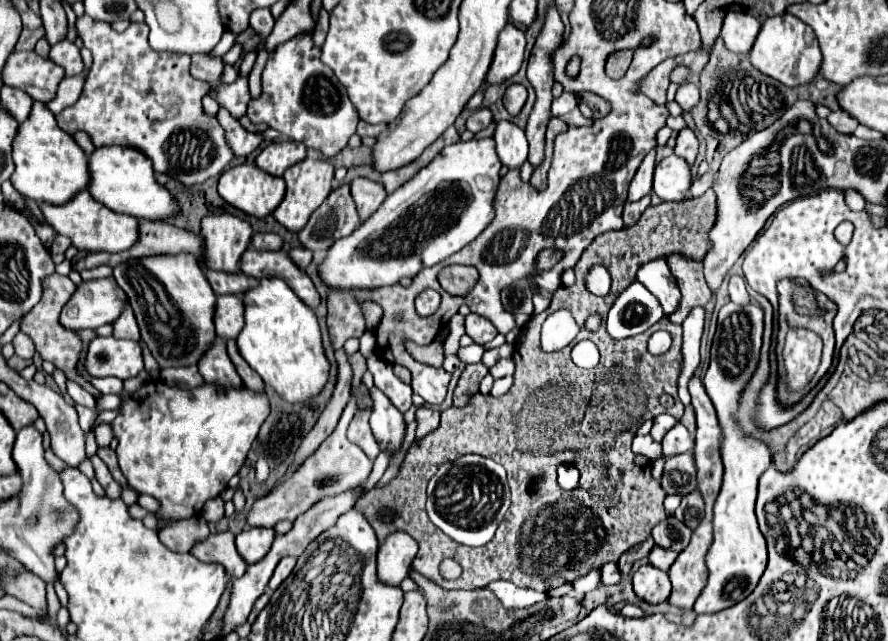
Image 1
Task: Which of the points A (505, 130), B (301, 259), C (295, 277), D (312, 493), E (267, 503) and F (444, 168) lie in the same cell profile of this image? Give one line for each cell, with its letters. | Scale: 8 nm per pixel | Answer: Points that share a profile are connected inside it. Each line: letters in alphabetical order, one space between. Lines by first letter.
A
B
C
D E
F

